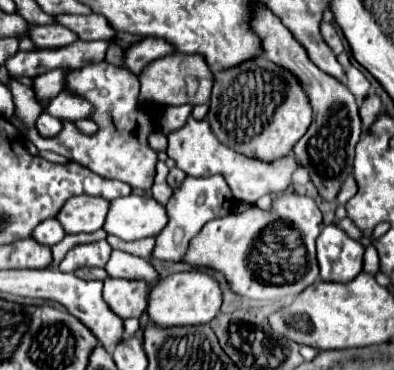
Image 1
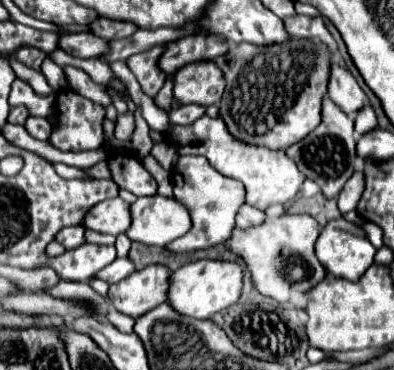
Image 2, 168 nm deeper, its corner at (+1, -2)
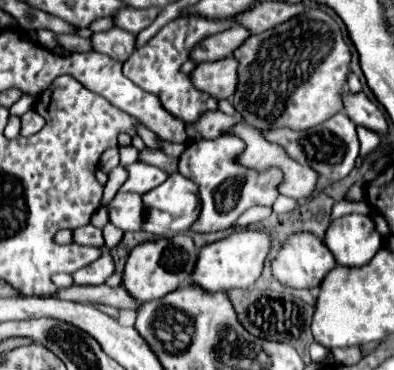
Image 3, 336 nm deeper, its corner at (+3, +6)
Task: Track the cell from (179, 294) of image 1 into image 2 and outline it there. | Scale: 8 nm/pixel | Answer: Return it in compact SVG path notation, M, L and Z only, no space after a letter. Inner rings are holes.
M197 260L171 272L169 302L173 304L173 308L177 308L177 312L205 320L211 318L215 312L233 306L241 296L241 288L243 288L241 264L227 260Z

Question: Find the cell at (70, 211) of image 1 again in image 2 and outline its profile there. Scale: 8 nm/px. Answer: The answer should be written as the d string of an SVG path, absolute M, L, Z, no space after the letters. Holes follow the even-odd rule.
M121 198L105 200L89 210L89 216L85 216L85 228L103 232L103 234L125 234L127 228L131 226L131 212L129 204L123 202Z

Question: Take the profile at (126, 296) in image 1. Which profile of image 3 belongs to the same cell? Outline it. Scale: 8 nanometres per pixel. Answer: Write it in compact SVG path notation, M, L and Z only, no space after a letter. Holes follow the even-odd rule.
M175 234L175 238L165 236L157 242L143 242L135 246L129 254L129 260L123 270L123 288L133 296L139 304L147 300L159 300L161 296L173 292L181 284L189 282L199 250L195 248L189 234Z

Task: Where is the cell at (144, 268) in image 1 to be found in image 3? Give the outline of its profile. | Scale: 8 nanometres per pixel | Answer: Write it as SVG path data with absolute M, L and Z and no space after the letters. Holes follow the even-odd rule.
M103 250L101 258L97 258L93 264L77 270L73 274L75 284L103 284L105 278L109 278L115 272L115 262L107 250Z

